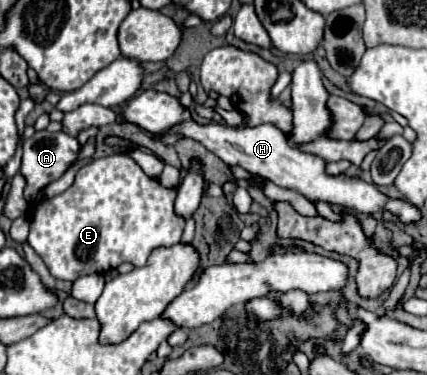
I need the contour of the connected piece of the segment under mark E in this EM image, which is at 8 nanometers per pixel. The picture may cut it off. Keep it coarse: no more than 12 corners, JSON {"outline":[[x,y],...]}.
{"outline":[[129,155],[33,205],[27,243],[57,279],[141,267],[177,245],[175,189]]}

